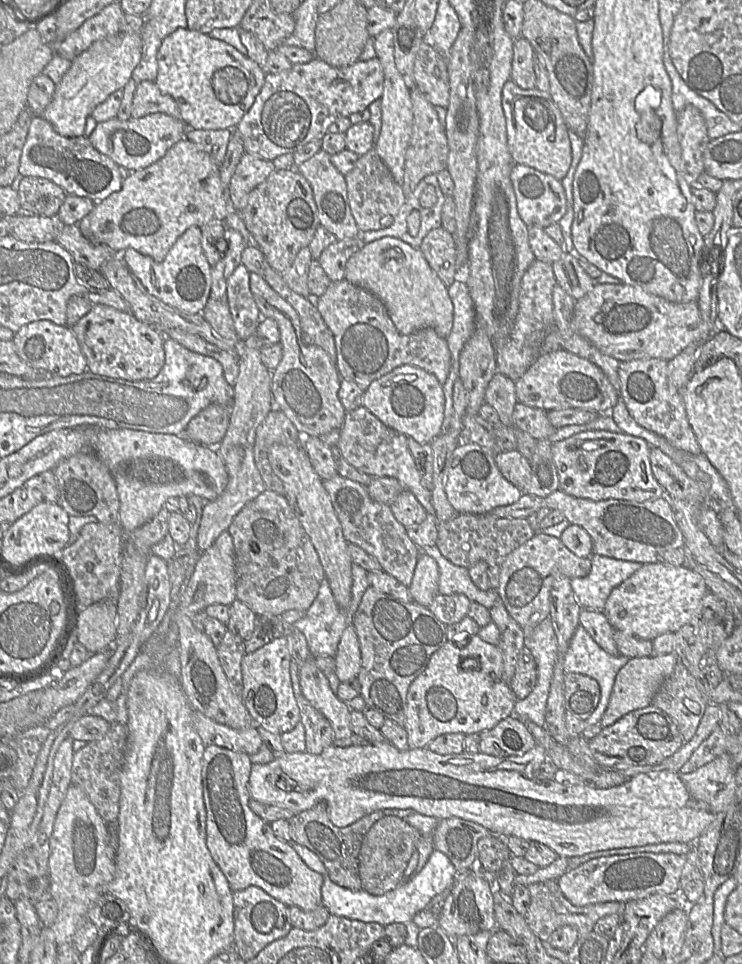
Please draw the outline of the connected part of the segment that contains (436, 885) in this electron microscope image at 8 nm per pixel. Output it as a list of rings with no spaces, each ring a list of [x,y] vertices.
[[[292,841],[289,845],[293,847],[308,868],[324,877],[321,888],[322,906],[328,910],[329,914],[364,923],[378,923],[387,926],[393,923],[405,924],[406,922],[412,922],[413,917],[418,912],[427,908],[437,895],[450,888],[457,874],[449,858],[442,852],[434,849],[419,873],[401,882],[394,890],[382,896],[374,896],[363,889],[351,891],[338,886],[328,878],[323,863],[312,851]]]

